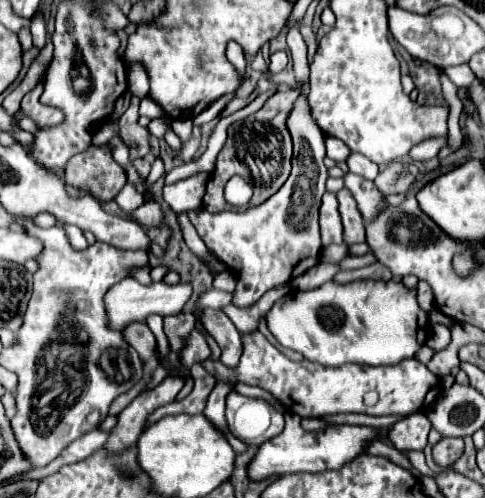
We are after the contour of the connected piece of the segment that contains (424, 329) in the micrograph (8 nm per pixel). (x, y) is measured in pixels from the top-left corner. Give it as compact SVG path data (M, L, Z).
M334 280L324 282L314 290L298 290L282 296L274 302L266 314L266 326L272 336L290 350L300 352L306 360L322 366L338 368L344 364L368 364L368 366L392 366L404 358L412 358L428 336L428 314L416 300L416 290L406 288L394 280L354 280L338 284Z

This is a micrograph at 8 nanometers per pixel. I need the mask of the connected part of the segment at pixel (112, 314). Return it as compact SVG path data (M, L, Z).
M124 278L118 284L114 284L106 296L104 296L104 306L106 306L106 316L110 328L124 328L134 322L146 322L150 314L180 314L186 306L186 302L192 296L192 282L178 282L174 286L168 286L164 282L152 282L150 286L138 284L134 278Z

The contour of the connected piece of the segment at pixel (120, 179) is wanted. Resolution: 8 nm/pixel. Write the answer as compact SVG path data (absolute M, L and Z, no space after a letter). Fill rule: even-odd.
M88 148L66 164L66 184L88 188L98 200L112 200L126 184L126 172L112 160L110 148Z

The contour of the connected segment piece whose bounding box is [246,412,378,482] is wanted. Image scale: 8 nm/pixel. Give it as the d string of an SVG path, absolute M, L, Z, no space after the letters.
M286 412L286 428L276 438L258 446L256 456L248 464L248 478L254 482L266 480L268 476L282 476L294 472L320 472L328 468L340 468L350 462L354 456L362 454L368 440L378 438L376 428L364 426L338 426L320 432L304 432L300 428L300 416L294 412Z

